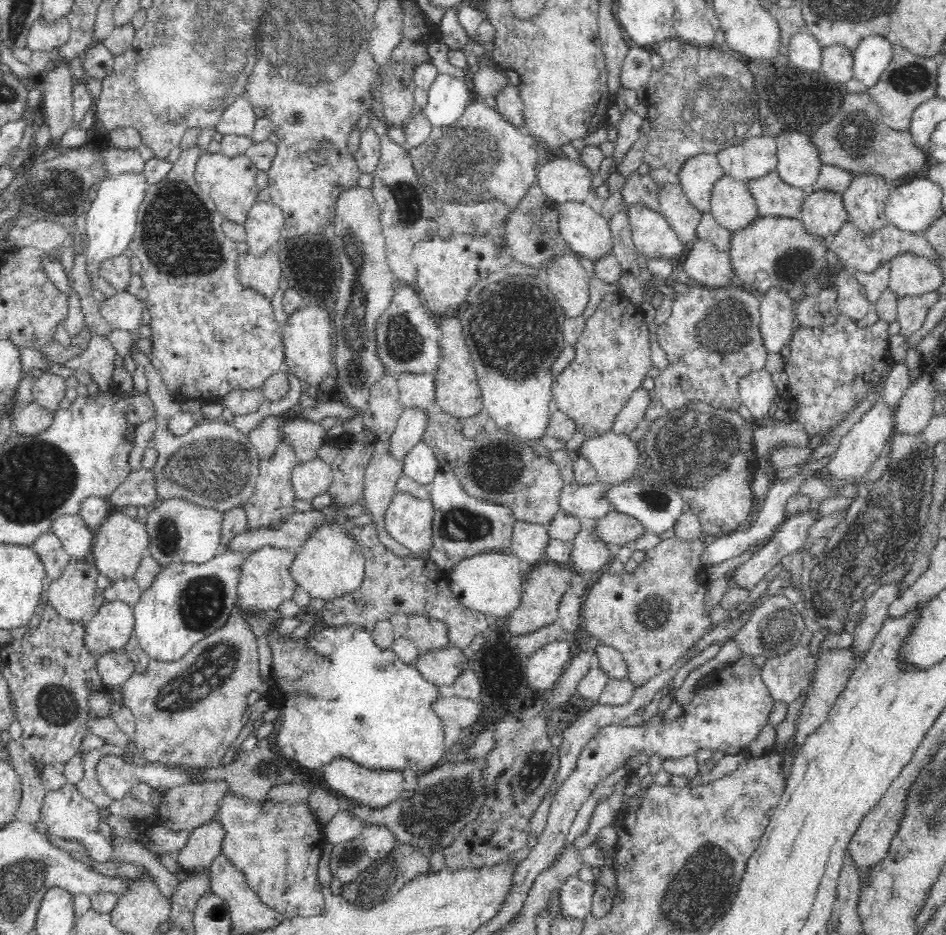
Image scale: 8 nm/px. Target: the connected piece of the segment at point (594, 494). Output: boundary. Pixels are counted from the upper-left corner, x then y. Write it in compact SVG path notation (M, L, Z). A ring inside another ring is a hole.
M576 480L565 483L558 495L559 510L580 518L597 519L610 512L609 504L603 498L608 484L578 485Z

